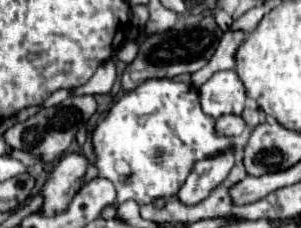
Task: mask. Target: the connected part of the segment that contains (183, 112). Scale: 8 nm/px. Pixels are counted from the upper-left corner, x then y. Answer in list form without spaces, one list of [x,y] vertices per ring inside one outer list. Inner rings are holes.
[[[146,80],[132,92],[124,94],[108,112],[104,122],[98,124],[94,132],[94,150],[98,154],[96,168],[102,178],[108,178],[118,194],[118,202],[136,200],[140,206],[154,202],[156,198],[172,198],[178,194],[190,168],[196,160],[212,156],[232,146],[230,136],[218,136],[214,132],[214,118],[206,116],[200,108],[198,90],[192,84],[174,82],[174,80]]]

